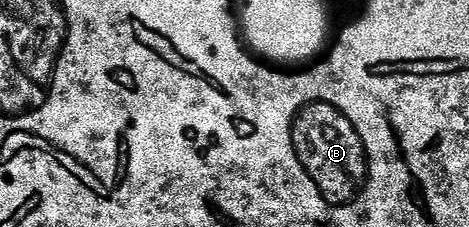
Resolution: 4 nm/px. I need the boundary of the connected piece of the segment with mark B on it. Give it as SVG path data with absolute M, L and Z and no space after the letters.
M312 100L299 104L291 114L289 143L294 144L298 160L314 180L314 188L334 210L348 210L363 196L372 183L373 171L370 156L362 144L360 130L346 120L343 107L327 100Z

